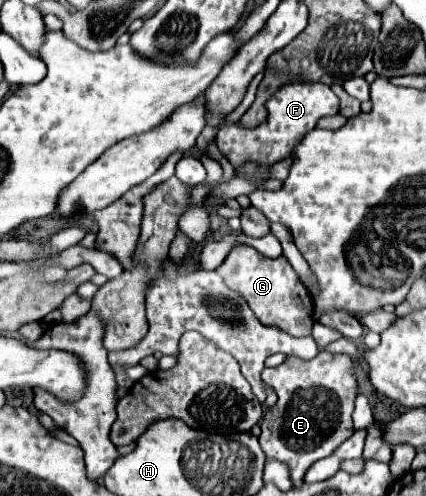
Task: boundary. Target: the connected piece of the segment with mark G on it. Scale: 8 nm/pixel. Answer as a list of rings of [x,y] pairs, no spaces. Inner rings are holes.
[[[234,246],[226,260],[216,270],[226,286],[238,292],[264,326],[274,326],[290,336],[310,336],[314,326],[314,300],[308,296],[306,286],[290,266],[286,256],[266,258],[250,246]]]

